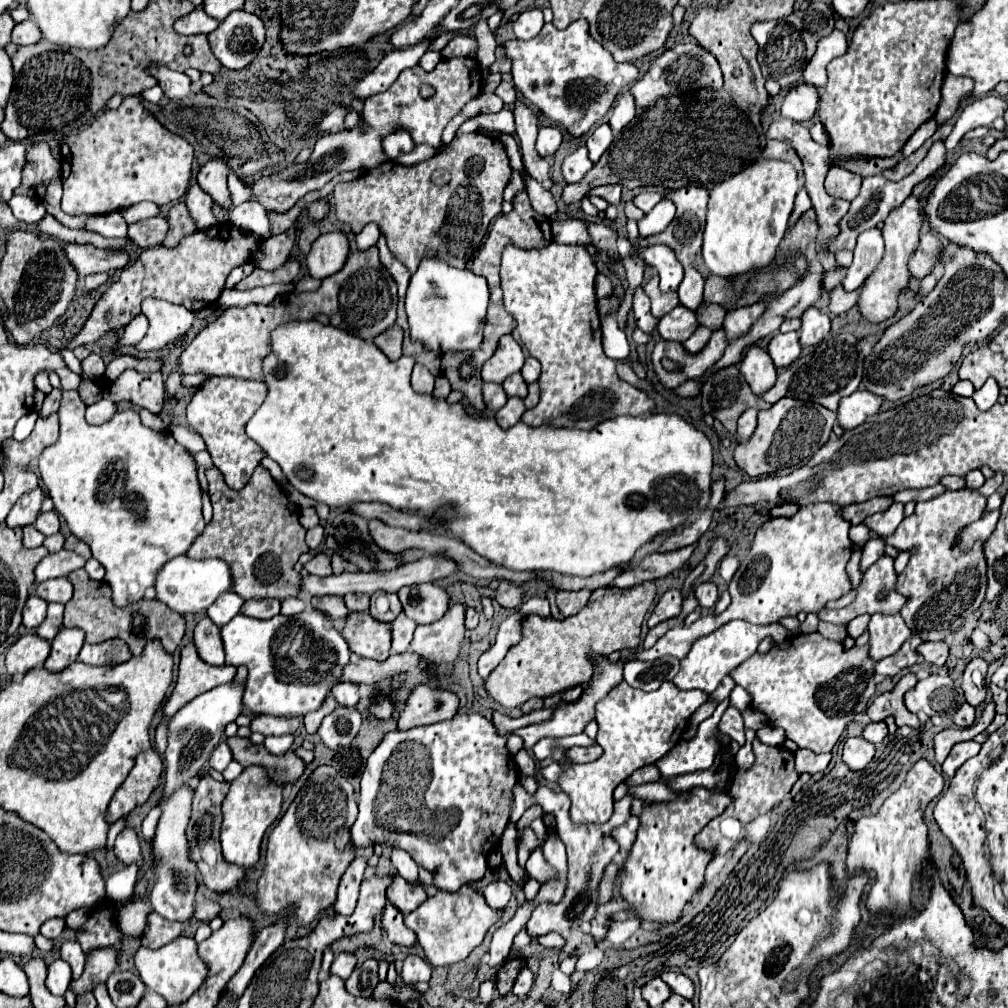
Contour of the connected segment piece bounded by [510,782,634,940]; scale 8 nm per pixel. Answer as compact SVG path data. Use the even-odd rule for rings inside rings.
M518 782L514 786L514 796L512 796L512 814L510 820L516 822L522 816L524 804L540 804L544 808L544 812L552 812L556 816L556 832L560 834L560 838L564 840L566 852L568 852L568 884L566 884L566 892L562 896L562 900L558 904L552 902L544 902L540 904L534 912L532 918L526 926L526 932L530 934L530 938L540 938L544 934L550 932L566 932L572 926L580 926L582 922L590 922L596 914L598 908L598 884L602 880L602 874L606 870L606 866L612 862L612 858L618 854L618 842L612 838L612 830L620 824L624 824L632 814L632 796L624 796L622 800L616 802L612 820L608 820L606 824L572 824L570 816L568 816L568 808L570 808L570 798L562 792L562 790L550 790L548 786L540 786L536 796L528 796L528 792L522 788L522 784Z

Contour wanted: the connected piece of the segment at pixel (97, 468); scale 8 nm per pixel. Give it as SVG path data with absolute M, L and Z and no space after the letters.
M54 372L48 375L53 388L62 390L62 406L58 410L60 438L36 460L38 474L54 500L54 510L64 516L72 534L84 540L90 546L92 556L106 568L104 580L112 590L112 602L118 608L130 606L144 598L146 588L156 584L158 570L170 558L188 552L206 526L202 518L202 488L198 482L196 460L170 432L158 432L144 426L136 410L116 412L102 426L88 424L84 418L86 406L78 392L66 392Z

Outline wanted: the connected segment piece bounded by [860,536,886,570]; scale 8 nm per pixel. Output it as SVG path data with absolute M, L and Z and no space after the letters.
M876 536L872 540L868 540L868 544L864 546L864 556L862 556L862 570L866 570L870 564L874 564L880 556L884 556L884 550L886 550L886 542L882 540L882 536Z

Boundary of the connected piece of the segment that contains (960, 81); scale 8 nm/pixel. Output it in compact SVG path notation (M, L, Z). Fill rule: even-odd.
M948 74L944 78L942 100L940 100L940 106L938 106L936 116L934 116L938 120L938 124L942 124L948 118L952 118L952 114L956 112L956 108L964 100L964 96L968 96L968 92L972 92L972 80L960 78L960 76L952 76L952 74Z

